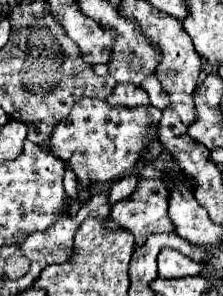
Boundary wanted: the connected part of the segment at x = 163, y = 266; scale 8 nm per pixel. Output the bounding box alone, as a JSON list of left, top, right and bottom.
[158,248,204,278]

